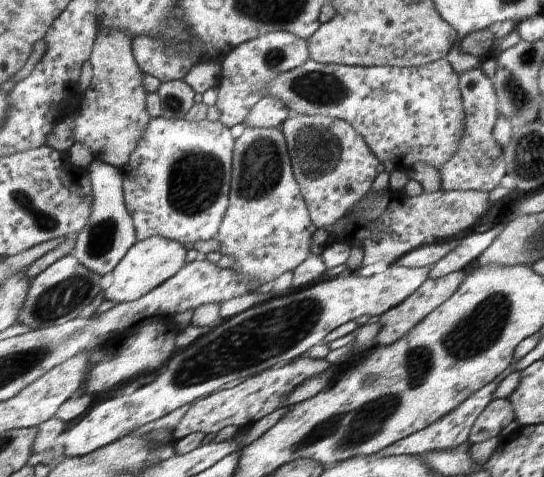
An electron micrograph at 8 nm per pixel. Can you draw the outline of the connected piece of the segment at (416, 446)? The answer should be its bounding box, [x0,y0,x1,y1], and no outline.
[378,362,515,457]

